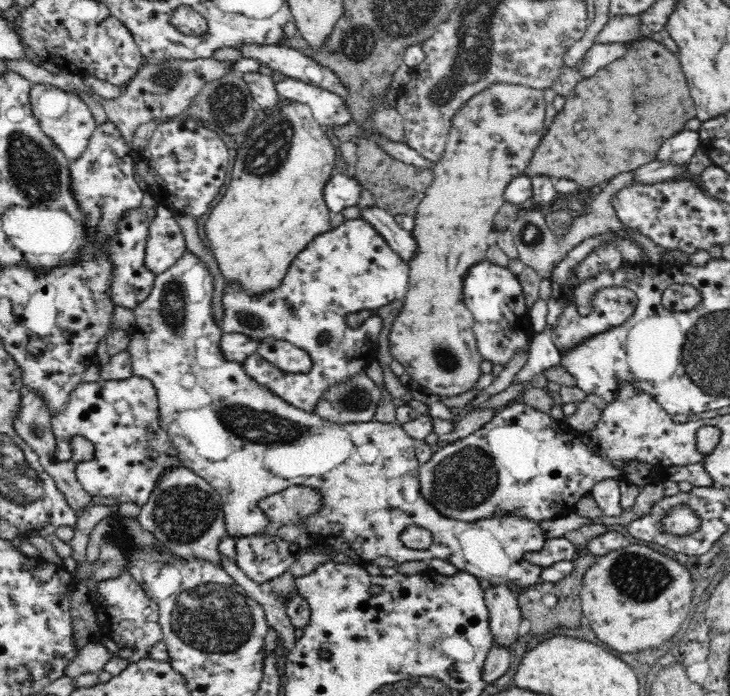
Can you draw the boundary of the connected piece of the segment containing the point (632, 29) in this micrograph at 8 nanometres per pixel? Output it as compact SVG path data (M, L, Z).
M640 14L638 15L614 15L610 17L603 29L595 38L596 43L625 43L639 39Z

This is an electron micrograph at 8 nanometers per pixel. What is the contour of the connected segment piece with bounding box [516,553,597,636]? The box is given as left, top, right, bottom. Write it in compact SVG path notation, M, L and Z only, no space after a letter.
M581 553L573 564L573 574L568 575L555 583L542 581L532 586L520 587L516 590L517 601L521 608L521 616L530 623L532 636L546 634L550 630L558 628L576 628L580 626L583 617L581 609L581 597L579 596L580 582L584 574L596 561L597 557L587 553Z

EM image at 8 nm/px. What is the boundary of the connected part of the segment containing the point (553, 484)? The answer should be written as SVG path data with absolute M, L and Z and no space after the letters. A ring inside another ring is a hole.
M521 400L505 405L498 410L492 419L491 422L488 422L488 425L485 425L477 432L468 434L466 438L460 438L460 440L448 444L441 444L438 451L432 454L432 458L420 466L420 472L418 474L418 479L420 479L420 494L426 498L426 501L432 503L432 506L436 507L436 510L440 511L440 514L444 515L444 517L460 519L460 521L467 523L493 517L496 513L516 513L516 515L522 515L522 517L528 517L528 519L540 523L543 520L562 518L562 516L568 516L568 514L575 512L576 502L578 502L582 496L591 492L594 483L607 478L616 480L624 478L623 471L620 471L620 469L612 465L607 458L603 458L603 456L596 454L591 448L588 448L587 440L584 439L584 432L570 429L564 422L564 419L557 421L552 418L549 413L536 410Z

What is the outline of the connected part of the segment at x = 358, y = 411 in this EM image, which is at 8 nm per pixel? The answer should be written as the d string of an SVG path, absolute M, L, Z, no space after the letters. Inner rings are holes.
M364 370L346 382L329 386L314 412L335 424L371 422L380 398L380 387Z

